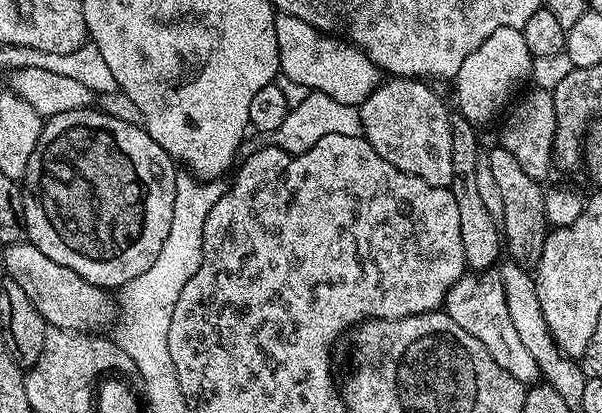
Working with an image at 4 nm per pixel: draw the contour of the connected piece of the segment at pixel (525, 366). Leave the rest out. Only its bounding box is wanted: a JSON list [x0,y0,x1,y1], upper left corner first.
[444,274,539,385]

